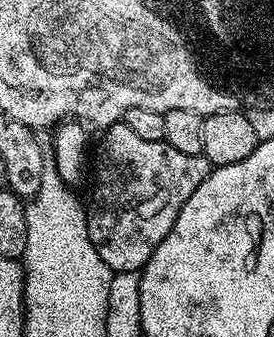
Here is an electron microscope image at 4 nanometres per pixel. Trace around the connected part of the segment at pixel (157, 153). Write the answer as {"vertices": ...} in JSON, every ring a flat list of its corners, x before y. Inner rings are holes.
{"vertices":[[125,120,114,125,105,126,102,142,98,145,98,154,93,154,94,190,90,193,90,205,86,209,86,226,92,239,92,247,96,247,96,255,104,259,104,263,114,273,138,273,148,263,148,259,160,247,160,243,172,231,176,219,180,215,180,207,192,199,192,191,204,183,210,174,211,164,202,155,184,155,184,151,176,151,167,141,149,141,140,139,126,125]]}

